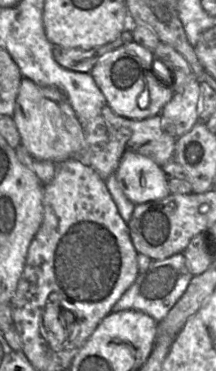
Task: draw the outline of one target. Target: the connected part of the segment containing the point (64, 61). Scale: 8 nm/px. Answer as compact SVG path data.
M126 28L115 41L103 46L82 50L54 45L52 53L55 61L63 68L76 72L90 73L93 66L103 55L129 42L133 42L132 31L131 28Z

